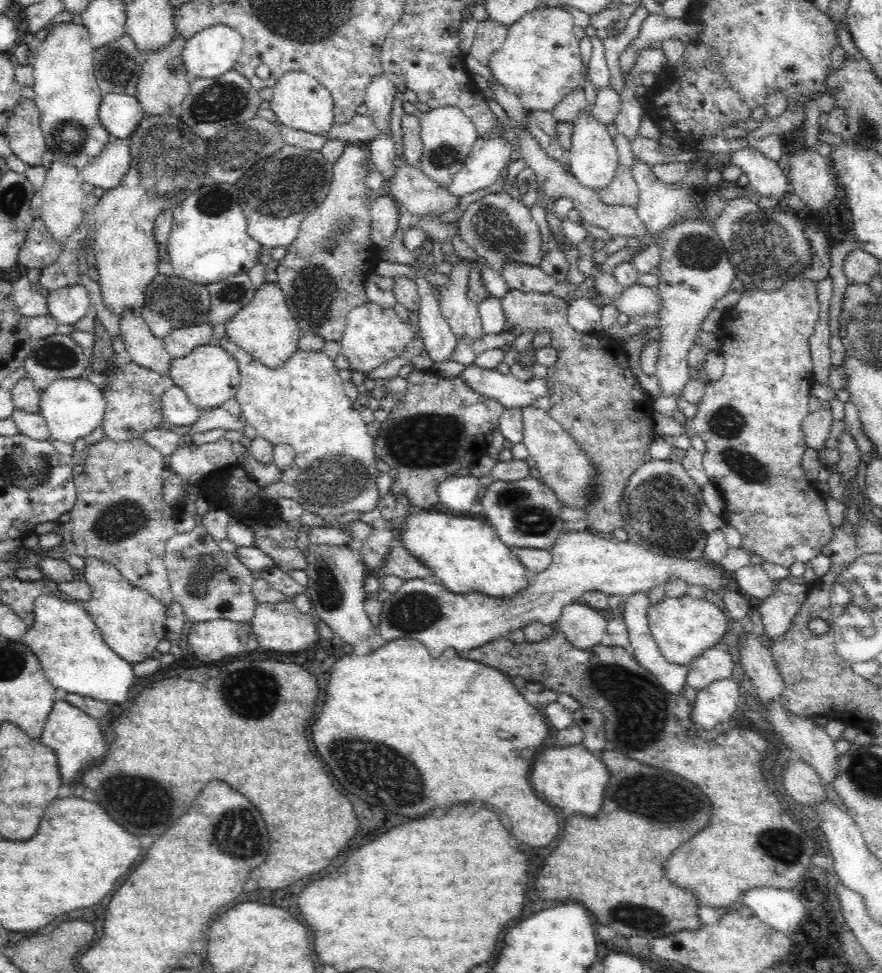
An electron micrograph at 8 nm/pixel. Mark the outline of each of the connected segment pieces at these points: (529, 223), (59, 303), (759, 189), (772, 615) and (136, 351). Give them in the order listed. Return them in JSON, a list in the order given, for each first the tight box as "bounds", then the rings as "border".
[{"bounds":[456,191,541,271],"border":[[[510,191],[490,192],[470,203],[456,222],[462,240],[476,252],[478,258],[484,259],[496,271],[508,262],[530,264],[532,267],[541,264],[540,229],[532,219],[530,209]]]},{"bounds":[47,282,91,324],"border":[[[82,282],[70,285],[64,289],[50,291],[47,297],[47,305],[58,324],[76,324],[83,316],[91,303],[88,298],[88,291]]]},{"bounds":[730,146,790,204],"border":[[[752,146],[734,151],[730,161],[742,169],[757,194],[778,198],[781,204],[784,204],[781,198],[784,192],[790,189],[790,184],[789,177],[782,173],[782,165],[779,162],[766,158]]]},{"bounds":[759,577,808,640],"border":[[[789,577],[774,580],[774,592],[762,598],[759,605],[768,638],[776,640],[780,634],[786,634],[792,616],[807,600],[808,587],[807,584],[792,583]]]},{"bounds":[118,310,172,377],"border":[[[126,310],[118,316],[118,323],[119,334],[132,357],[132,363],[169,377],[172,359],[165,350],[163,340],[153,336],[139,313]]]}]

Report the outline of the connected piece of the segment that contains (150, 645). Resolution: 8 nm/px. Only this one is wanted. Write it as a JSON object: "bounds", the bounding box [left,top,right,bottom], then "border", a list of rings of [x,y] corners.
{"bounds":[78,557,166,665],"border":[[[88,557],[83,569],[92,594],[88,600],[79,601],[78,604],[94,619],[105,643],[133,665],[152,658],[152,652],[166,634],[164,605],[145,589],[134,588],[113,564]]]}

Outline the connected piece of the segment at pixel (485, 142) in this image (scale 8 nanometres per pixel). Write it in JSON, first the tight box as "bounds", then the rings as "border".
{"bounds":[446,135,515,197],"border":[[[490,135],[489,138],[479,136],[463,167],[451,177],[451,183],[446,186],[447,191],[461,197],[496,183],[500,172],[515,158],[513,146],[502,135]]]}

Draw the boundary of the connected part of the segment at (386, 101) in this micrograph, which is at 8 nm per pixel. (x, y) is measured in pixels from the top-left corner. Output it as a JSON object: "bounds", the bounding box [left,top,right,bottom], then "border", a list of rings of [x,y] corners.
{"bounds":[363,73,398,134],"border":[[[388,73],[373,76],[365,90],[363,102],[368,106],[367,115],[373,118],[380,134],[384,133],[384,130],[390,130],[390,110],[394,94],[398,90],[387,76]]]}

